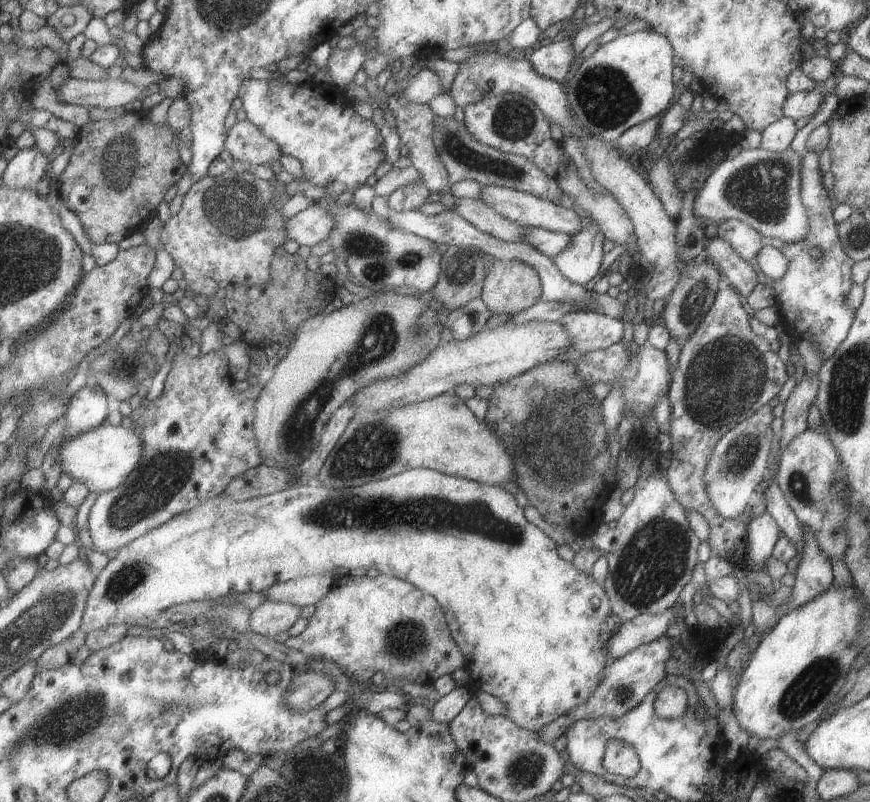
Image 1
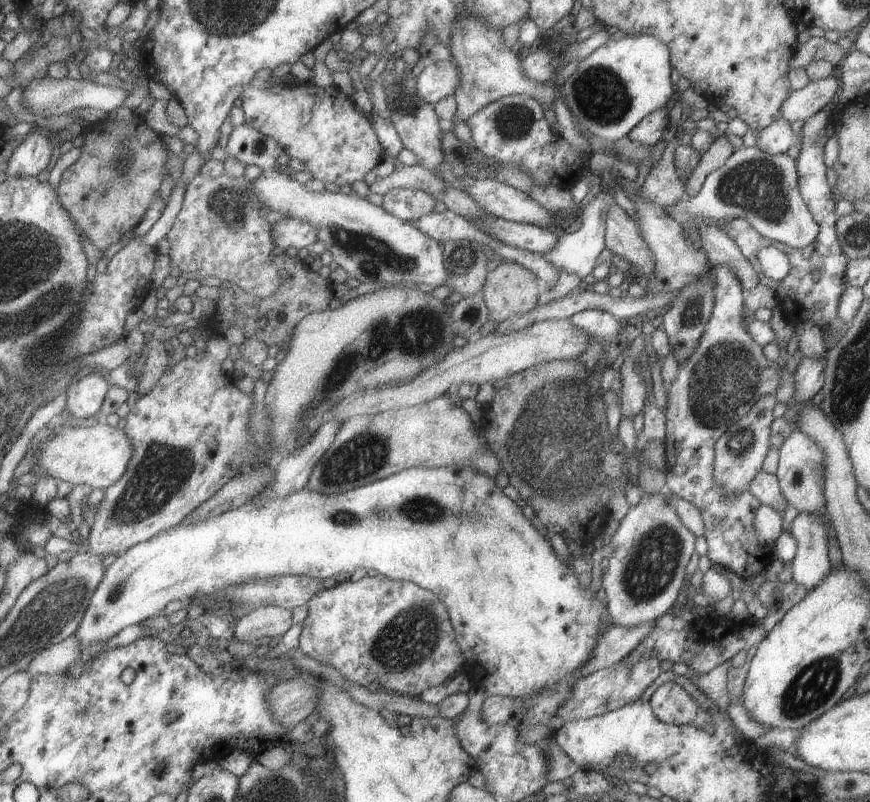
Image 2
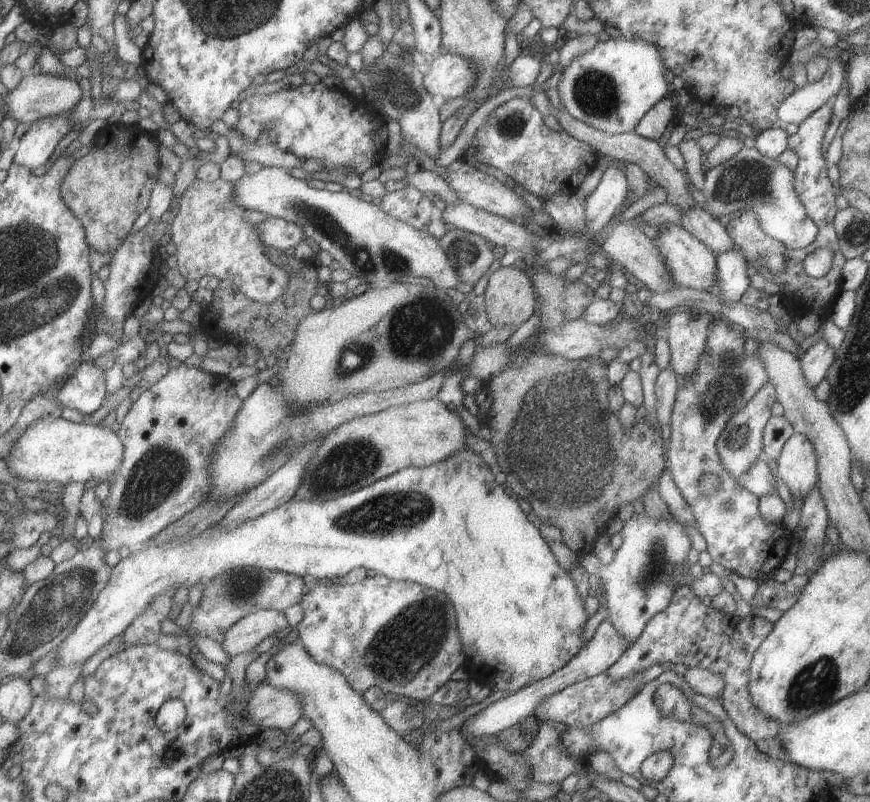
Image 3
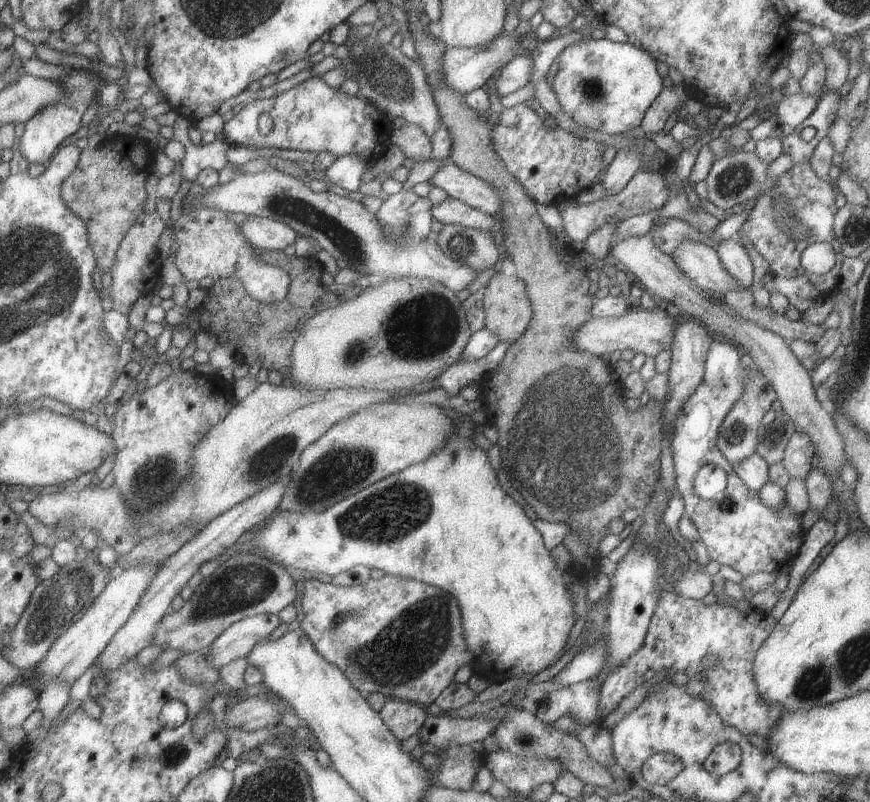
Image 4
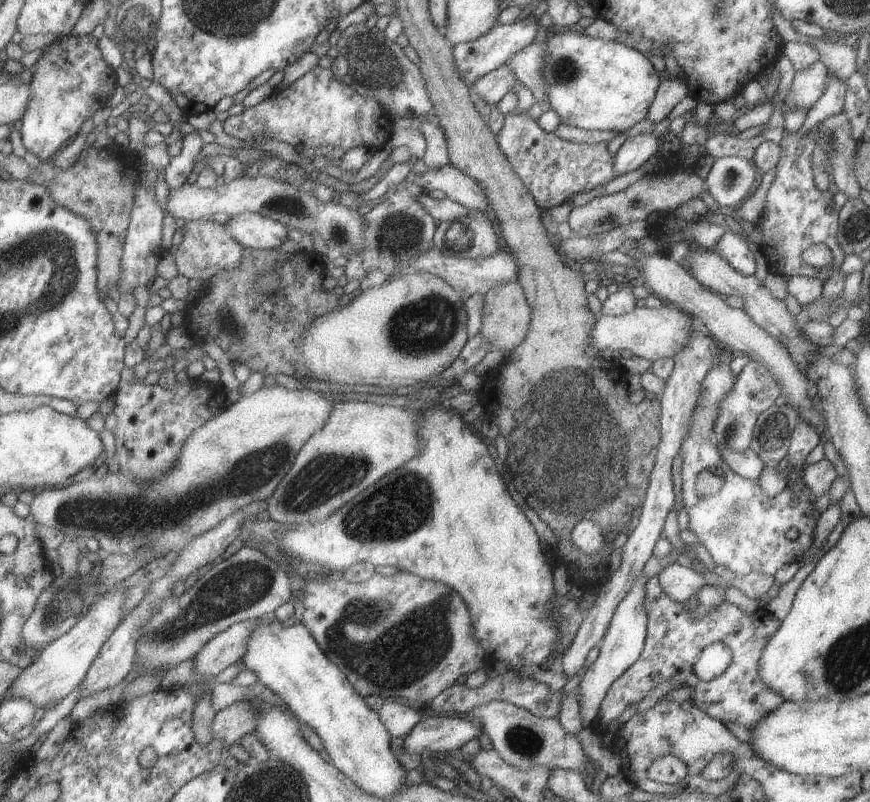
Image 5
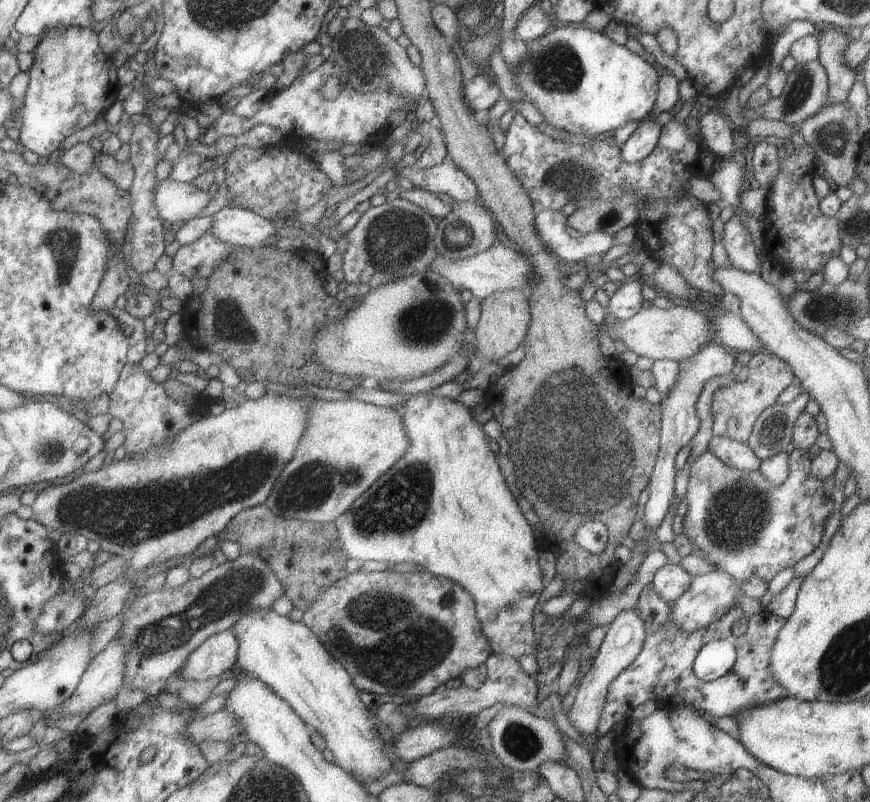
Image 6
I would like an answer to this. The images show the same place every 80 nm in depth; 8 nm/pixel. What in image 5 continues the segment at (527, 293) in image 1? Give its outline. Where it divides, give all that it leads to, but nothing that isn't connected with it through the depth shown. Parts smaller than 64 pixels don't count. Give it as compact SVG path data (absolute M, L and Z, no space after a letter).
M516 280L503 282L499 286L489 288L483 297L483 320L479 334L489 342L489 346L501 350L504 354L510 352L523 341L529 328L531 310L523 290Z

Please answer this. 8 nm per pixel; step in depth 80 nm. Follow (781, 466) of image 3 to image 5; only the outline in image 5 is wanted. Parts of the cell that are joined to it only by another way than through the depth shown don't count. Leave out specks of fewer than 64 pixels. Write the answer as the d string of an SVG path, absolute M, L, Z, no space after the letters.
M797 420L787 448L786 458L788 468L802 469L806 456L819 444L820 438L811 424L805 424L805 420Z

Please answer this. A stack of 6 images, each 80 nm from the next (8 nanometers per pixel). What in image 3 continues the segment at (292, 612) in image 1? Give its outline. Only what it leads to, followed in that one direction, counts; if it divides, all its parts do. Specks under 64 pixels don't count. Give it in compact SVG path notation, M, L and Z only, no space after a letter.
M261 609L236 620L224 632L220 645L223 652L231 658L253 650L266 636L280 636L288 629L282 612Z

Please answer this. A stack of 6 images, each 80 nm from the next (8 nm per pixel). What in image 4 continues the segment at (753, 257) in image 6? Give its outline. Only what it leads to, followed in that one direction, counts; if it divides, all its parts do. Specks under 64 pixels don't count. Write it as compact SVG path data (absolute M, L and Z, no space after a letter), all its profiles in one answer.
M729 237L717 243L714 249L729 276L736 278L742 288L750 288L753 266L741 242L735 237Z

